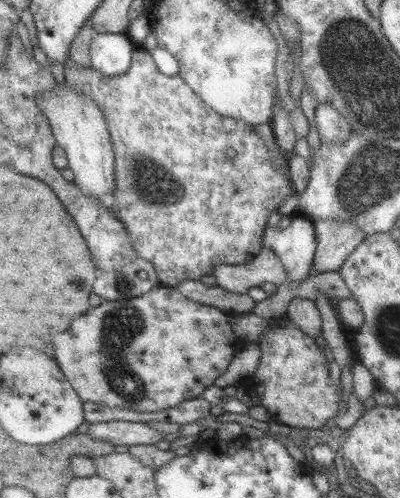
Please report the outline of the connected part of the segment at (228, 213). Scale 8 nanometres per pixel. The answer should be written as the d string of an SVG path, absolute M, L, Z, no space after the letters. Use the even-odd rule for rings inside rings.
M135 48L131 56L130 68L118 76L102 76L90 67L78 66L70 59L63 64L63 67L64 82L67 82L67 86L78 94L88 97L103 114L114 154L113 214L123 223L137 256L145 258L147 262L153 264L160 285L176 287L182 280L199 280L200 276L211 274L211 269L215 265L242 265L251 262L261 250L262 243L266 239L263 235L263 229L267 226L269 214L273 210L277 210L288 196L295 194L289 178L287 180L285 176L282 176L271 166L270 153L266 144L255 133L252 125L245 124L237 118L218 115L209 109L209 106L201 102L201 98L198 98L178 75L165 76L165 74L161 74L150 53L142 48ZM173 208L175 210L199 210L199 212L169 212Z

